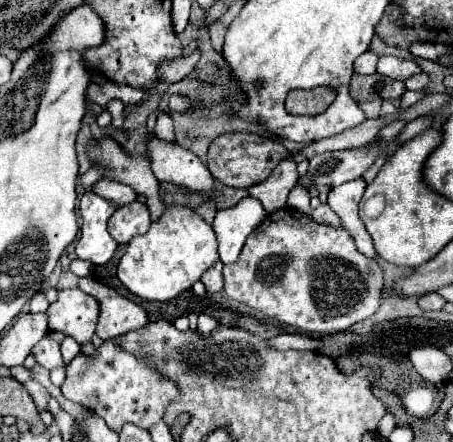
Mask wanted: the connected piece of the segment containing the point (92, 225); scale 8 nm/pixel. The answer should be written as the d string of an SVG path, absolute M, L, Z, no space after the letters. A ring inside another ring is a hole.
M87 191L79 201L79 213L83 217L81 237L77 239L75 253L79 259L91 261L93 265L105 265L115 249L117 241L107 231L107 219L119 205Z

